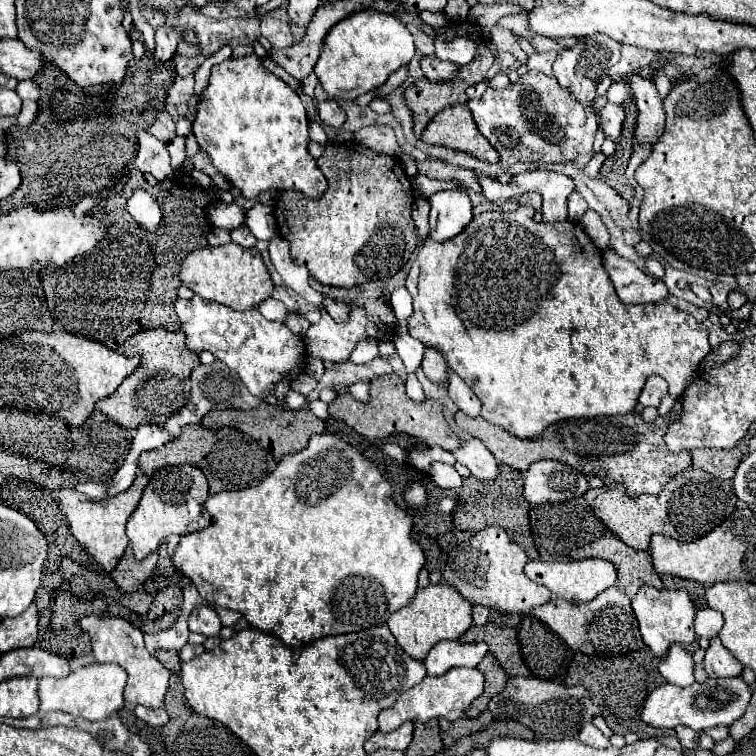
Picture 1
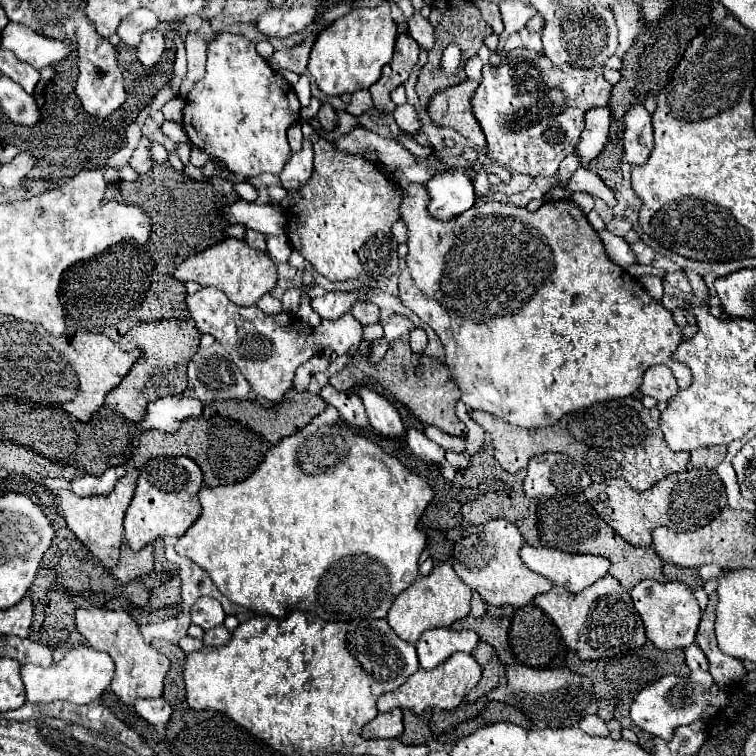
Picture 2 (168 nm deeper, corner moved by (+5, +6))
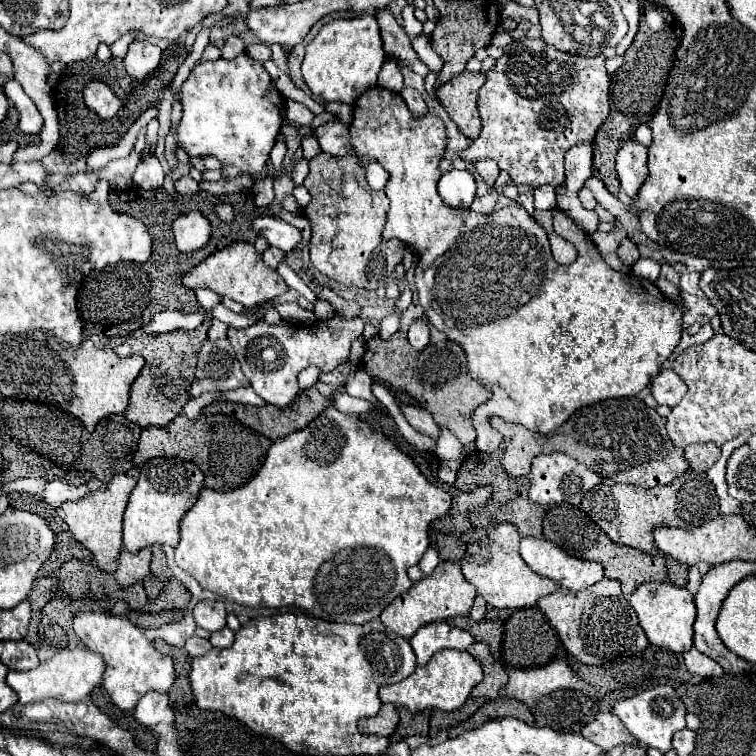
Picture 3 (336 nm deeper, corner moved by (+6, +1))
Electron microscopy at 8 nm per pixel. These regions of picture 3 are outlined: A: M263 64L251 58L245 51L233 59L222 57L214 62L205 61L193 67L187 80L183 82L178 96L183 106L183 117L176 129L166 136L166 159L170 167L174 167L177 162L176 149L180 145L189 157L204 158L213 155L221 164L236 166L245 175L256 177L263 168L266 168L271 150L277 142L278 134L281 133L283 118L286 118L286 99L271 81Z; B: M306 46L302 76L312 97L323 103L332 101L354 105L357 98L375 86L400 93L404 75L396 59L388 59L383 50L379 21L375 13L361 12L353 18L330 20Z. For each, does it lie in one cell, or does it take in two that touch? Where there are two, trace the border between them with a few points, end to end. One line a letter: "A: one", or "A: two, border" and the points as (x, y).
A: one
B: two, border (387, 58), (378, 71), (378, 84)

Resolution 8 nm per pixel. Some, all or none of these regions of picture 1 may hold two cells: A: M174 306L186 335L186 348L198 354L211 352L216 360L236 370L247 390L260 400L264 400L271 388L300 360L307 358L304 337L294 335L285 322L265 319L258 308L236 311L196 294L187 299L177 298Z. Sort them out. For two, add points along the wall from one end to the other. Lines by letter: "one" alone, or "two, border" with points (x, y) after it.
A: one

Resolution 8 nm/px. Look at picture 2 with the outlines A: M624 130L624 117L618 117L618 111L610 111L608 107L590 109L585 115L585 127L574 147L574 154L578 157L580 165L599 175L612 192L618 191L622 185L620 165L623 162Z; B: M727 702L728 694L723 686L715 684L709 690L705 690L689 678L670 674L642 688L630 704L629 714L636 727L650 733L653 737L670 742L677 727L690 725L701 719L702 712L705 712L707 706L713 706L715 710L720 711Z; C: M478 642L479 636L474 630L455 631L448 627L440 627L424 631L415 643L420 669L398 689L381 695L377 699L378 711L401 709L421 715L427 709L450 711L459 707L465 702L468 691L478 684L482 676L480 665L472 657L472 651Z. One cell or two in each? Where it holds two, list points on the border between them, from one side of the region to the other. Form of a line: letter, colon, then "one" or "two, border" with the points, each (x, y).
A: two, border (610, 111), (607, 138), (598, 154), (586, 167)
B: one
C: two, border (471, 654), (457, 651), (432, 668), (420, 668)

